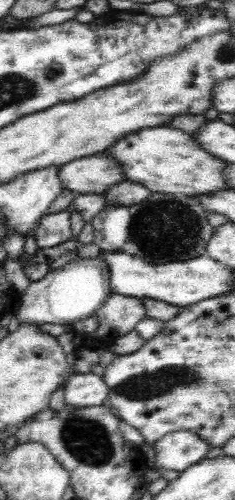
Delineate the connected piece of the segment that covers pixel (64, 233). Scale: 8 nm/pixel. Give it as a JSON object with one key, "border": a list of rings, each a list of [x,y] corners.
{"border":[[[59,211],[44,216],[35,229],[33,238],[40,249],[53,248],[72,238],[71,215],[69,211]]]}

